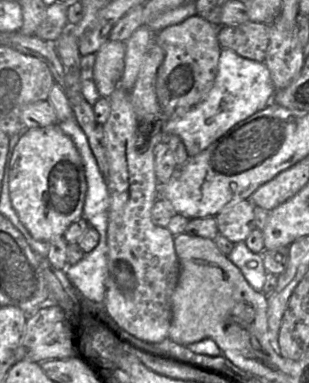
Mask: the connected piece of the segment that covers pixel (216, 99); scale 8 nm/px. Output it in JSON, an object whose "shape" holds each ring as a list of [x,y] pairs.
{"shape":[[[221,48],[215,82],[206,98],[181,117],[165,121],[160,133],[162,136],[178,136],[188,156],[194,157],[236,124],[272,103],[275,91],[269,70],[263,62],[246,59],[230,49]]]}

